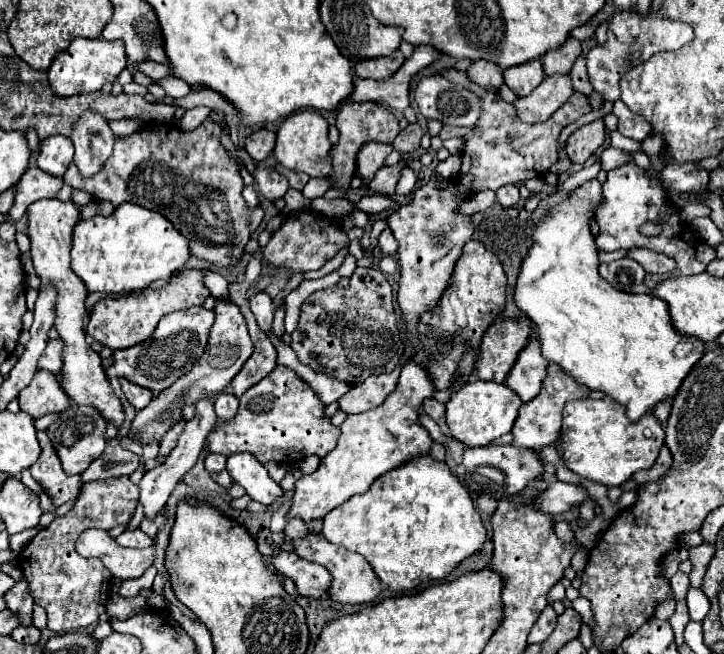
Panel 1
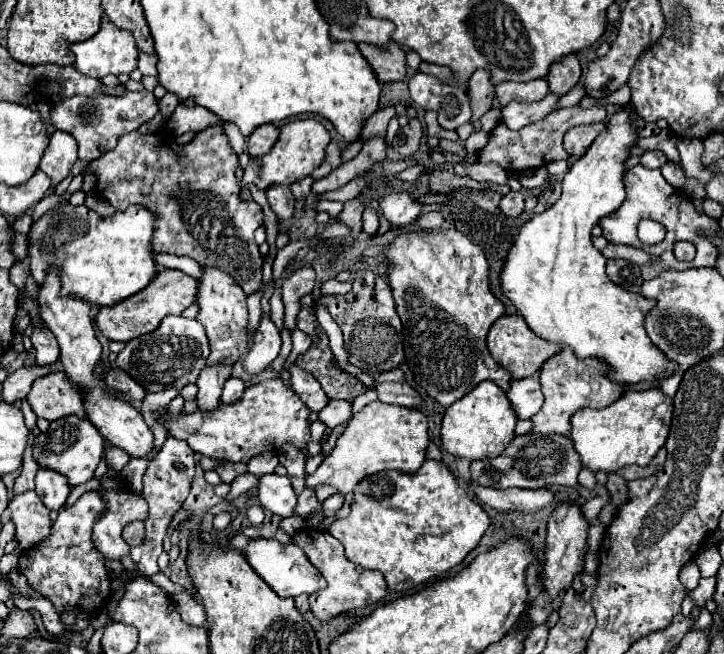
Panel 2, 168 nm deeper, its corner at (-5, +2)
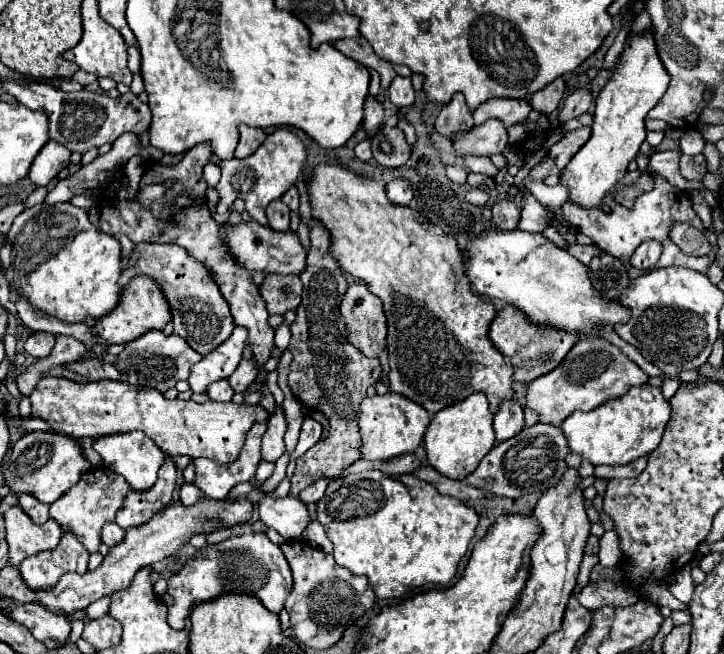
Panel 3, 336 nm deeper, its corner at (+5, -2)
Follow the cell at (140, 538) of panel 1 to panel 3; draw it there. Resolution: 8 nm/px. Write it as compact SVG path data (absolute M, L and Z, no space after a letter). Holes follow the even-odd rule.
M107 523L103 529L101 529L101 541L109 547L121 543L121 539L125 537L125 531L121 527L117 527L117 523Z

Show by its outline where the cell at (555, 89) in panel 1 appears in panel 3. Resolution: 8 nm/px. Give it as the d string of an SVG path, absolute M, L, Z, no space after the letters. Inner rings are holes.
M497 119L485 121L485 125L475 125L463 137L453 141L457 157L491 157L503 153L507 145L507 127L501 127Z

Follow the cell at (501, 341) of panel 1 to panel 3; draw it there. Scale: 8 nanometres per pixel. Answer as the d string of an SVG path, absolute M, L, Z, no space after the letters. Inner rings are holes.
M505 305L497 313L495 321L491 323L489 335L491 335L491 341L495 343L495 347L511 361L511 365L515 369L513 379L519 383L531 383L533 379L553 371L579 339L577 333L569 333L565 329L533 325L529 321L529 317L523 311L519 311L515 305Z

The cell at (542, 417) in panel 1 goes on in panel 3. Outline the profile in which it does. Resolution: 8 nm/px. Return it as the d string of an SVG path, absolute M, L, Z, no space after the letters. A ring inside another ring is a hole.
M579 337L575 347L569 351L567 359L563 359L557 369L529 383L527 407L539 413L541 423L561 425L561 421L569 417L573 411L595 409L613 397L625 395L635 385L645 385L647 381L649 375L643 373L627 355L623 355L609 341L599 337L589 339ZM569 365L571 365L571 377L569 377Z

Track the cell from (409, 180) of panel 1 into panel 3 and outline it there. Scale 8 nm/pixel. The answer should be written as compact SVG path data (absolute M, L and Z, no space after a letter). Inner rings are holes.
M367 95L367 99L365 99L365 121L363 121L363 125L369 131L369 135L373 135L373 133L379 131L379 127L383 125L383 119L385 119L383 105L377 101L377 97Z

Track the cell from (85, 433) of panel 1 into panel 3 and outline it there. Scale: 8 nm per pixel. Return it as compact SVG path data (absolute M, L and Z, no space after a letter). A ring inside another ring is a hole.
M27 433L23 435L11 449L11 455L1 465L1 473L5 485L11 493L29 493L37 501L51 505L61 495L65 495L85 471L89 471L89 463L81 459L81 451L77 451L77 443L73 437L65 437L61 433Z

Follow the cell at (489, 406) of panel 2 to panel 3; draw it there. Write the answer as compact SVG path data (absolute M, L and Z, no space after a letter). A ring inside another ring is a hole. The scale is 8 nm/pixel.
M473 393L469 399L441 409L431 419L431 423L425 431L425 437L423 437L429 465L435 471L441 471L443 477L459 479L459 481L465 479L467 475L471 475L477 469L479 461L495 445L495 433L493 433L491 425L493 425L493 413L489 411L487 399L481 393Z

